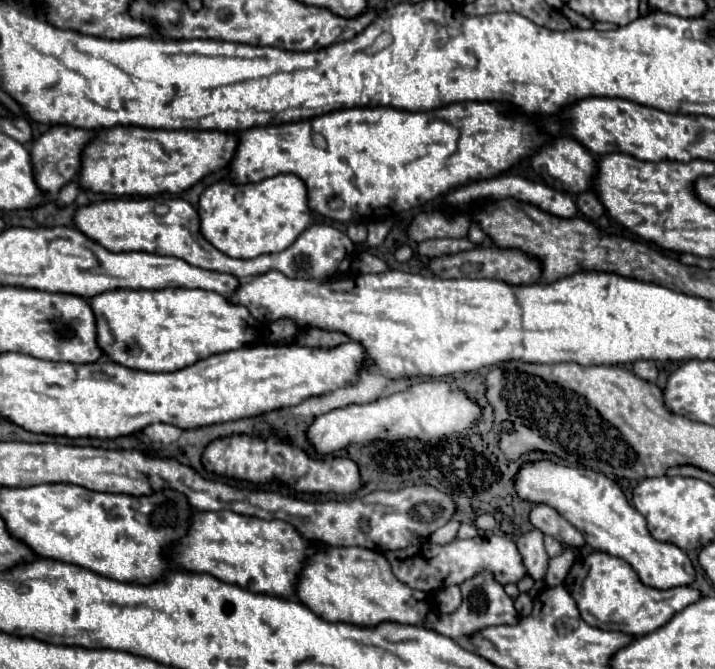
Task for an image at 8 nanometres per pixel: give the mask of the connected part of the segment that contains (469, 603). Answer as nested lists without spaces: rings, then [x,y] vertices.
[[[478,574],[476,578],[472,578],[470,582],[460,584],[462,588],[462,606],[452,612],[452,614],[428,614],[428,626],[434,628],[436,632],[452,638],[452,640],[460,640],[460,638],[470,638],[472,634],[476,634],[478,630],[484,630],[486,626],[500,626],[500,624],[514,624],[518,622],[518,612],[514,608],[512,598],[504,592],[504,588],[492,578],[492,574]]]

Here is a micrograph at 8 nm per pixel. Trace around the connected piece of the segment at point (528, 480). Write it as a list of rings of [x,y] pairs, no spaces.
[[[552,460],[524,462],[512,478],[520,500],[548,504],[576,526],[586,542],[600,552],[612,554],[632,564],[640,580],[652,588],[674,588],[694,582],[694,568],[688,556],[670,542],[658,542],[646,528],[646,520],[626,500],[622,488],[602,472],[584,466],[564,466]]]

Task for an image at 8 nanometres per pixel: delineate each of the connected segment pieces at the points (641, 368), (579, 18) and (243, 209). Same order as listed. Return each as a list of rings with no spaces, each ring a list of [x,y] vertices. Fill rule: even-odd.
[[[638,360],[638,362],[632,362],[632,372],[636,376],[640,376],[642,380],[648,380],[648,382],[654,382],[656,376],[658,376],[658,368],[652,360]]]
[[[568,6],[564,8],[564,14],[566,14],[566,18],[568,18],[576,28],[592,28],[592,22],[590,22],[586,16],[582,16],[582,14],[574,12],[574,10],[570,10]]]
[[[278,174],[260,182],[248,182],[248,184],[234,184],[230,180],[220,180],[212,186],[208,186],[200,196],[200,230],[204,238],[214,244],[220,252],[232,256],[232,258],[256,258],[260,254],[272,254],[282,252],[286,246],[306,230],[310,224],[310,208],[308,208],[308,190],[306,184],[296,174]]]

